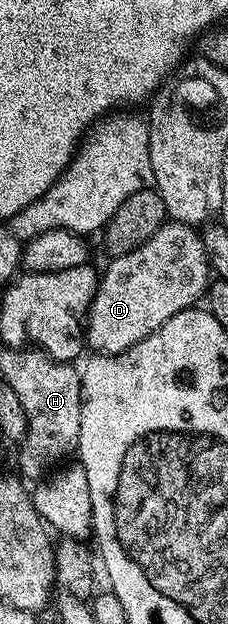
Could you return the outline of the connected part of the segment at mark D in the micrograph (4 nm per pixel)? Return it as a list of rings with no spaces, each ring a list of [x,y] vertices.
[[[165,221],[138,249],[125,255],[117,255],[98,279],[96,295],[86,316],[86,343],[93,352],[102,355],[117,355],[157,331],[163,323],[170,321],[174,313],[197,306],[205,298],[210,282],[210,266],[204,251],[201,232],[185,223]]]

